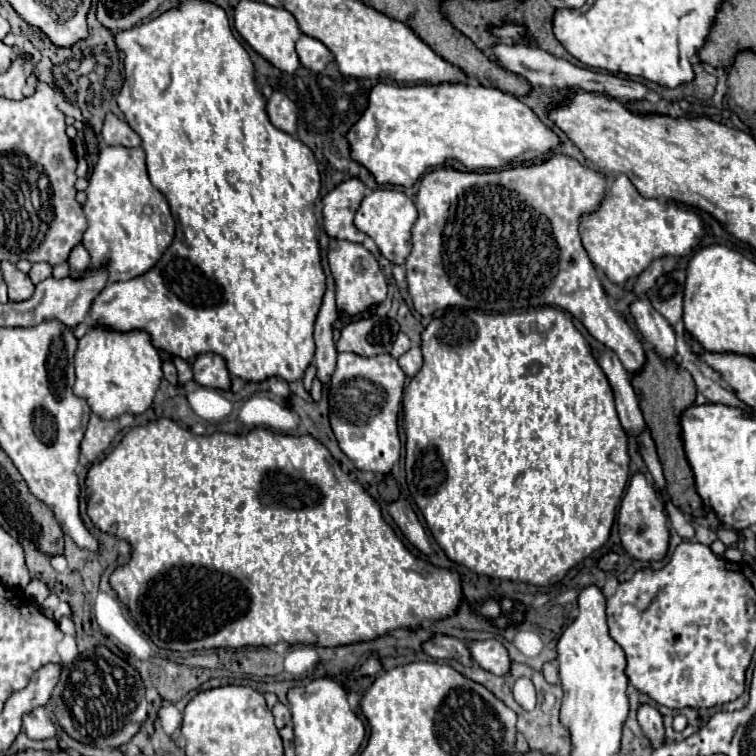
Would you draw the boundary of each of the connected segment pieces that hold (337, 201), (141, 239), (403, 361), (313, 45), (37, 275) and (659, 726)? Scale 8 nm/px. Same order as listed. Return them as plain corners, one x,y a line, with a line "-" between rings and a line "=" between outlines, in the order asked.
350,178
322,198
322,228
326,228
330,238
364,242
366,234
354,226
354,214
364,198
364,190
366,188
358,178
=
102,146
86,196
84,214
88,228
82,244
90,254
92,268
106,268
108,282
132,280
154,268
174,240
176,222
166,198
150,184
144,150
=
418,346
410,348
406,354
402,354
402,356
398,358
398,364
400,364
400,368
406,372
406,376
412,378
412,376
422,368
422,352
420,352
420,348
418,348
=
302,34
296,42
296,52
304,68
312,72
322,72
322,68
332,60
332,53
320,40
=
38,262
38,264
32,264
32,270
28,272
28,276
30,276
30,280
34,284
38,284
38,282
42,282
42,280
52,276
52,268
46,262
=
640,706
638,710
638,722
640,728
644,732
644,736
650,740
652,748
660,748
664,746
666,734
664,734
664,724
662,724
662,716
656,708
652,706

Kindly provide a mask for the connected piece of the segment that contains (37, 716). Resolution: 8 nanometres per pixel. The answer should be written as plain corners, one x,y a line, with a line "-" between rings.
34,708
26,716
22,716
22,722
24,722
24,732
32,740
44,740
58,734
54,728
54,720
48,716
46,708

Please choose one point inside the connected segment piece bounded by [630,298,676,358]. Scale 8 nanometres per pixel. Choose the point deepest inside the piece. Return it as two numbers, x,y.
658,334

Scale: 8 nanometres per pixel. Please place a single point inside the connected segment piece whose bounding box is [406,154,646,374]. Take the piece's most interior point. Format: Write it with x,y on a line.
504,241

